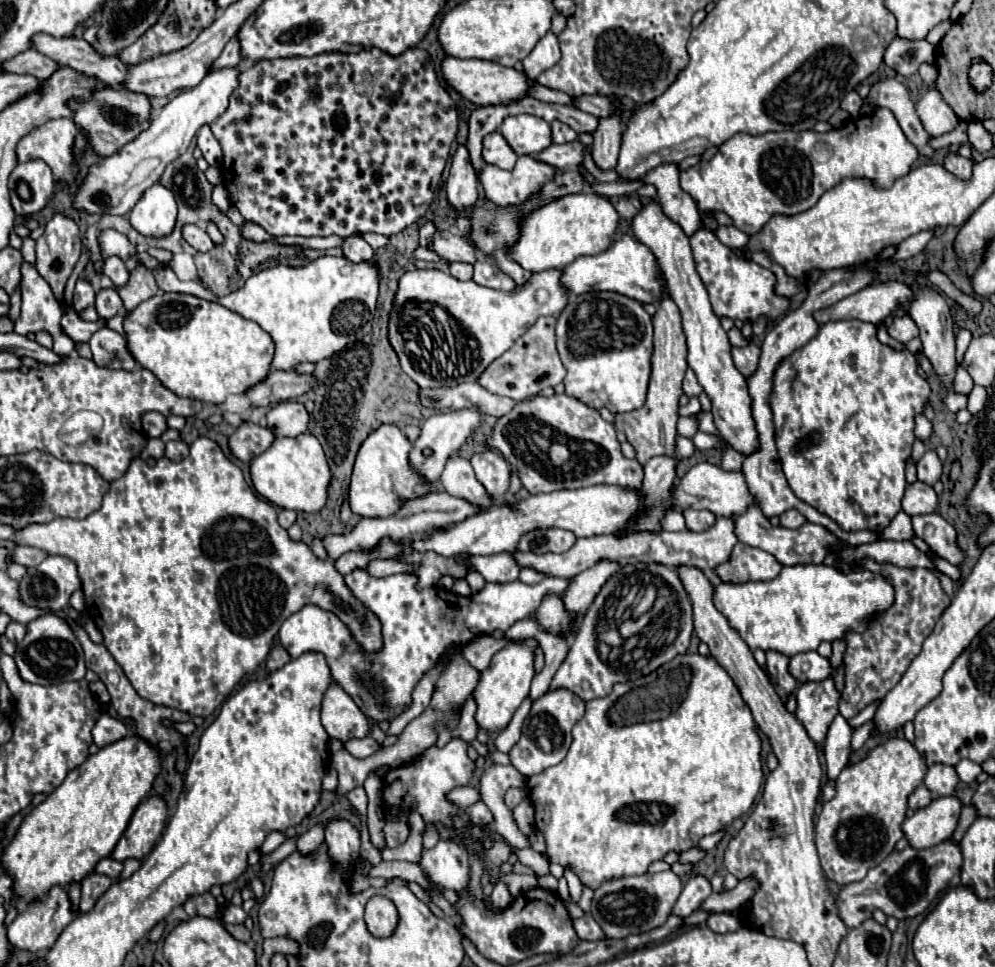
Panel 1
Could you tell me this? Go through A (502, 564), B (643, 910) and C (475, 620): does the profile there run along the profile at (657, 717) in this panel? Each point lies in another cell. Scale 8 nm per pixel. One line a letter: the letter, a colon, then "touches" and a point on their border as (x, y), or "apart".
A: apart
B: touches (620, 877)
C: apart

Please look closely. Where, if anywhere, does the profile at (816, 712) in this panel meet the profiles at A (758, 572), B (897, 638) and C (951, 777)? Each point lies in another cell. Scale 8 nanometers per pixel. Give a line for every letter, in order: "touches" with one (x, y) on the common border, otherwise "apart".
A: apart
B: touches (838, 703)
C: apart

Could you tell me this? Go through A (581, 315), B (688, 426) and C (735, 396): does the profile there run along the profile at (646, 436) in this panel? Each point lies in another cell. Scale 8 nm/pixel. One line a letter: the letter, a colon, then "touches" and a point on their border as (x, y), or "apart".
A: touches (650, 372)
B: touches (676, 426)
C: touches (681, 326)

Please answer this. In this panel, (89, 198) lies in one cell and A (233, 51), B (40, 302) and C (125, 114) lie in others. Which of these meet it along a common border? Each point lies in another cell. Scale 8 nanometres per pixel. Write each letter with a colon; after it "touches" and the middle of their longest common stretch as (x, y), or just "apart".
A: touches (225, 67)
B: apart
C: touches (128, 142)

